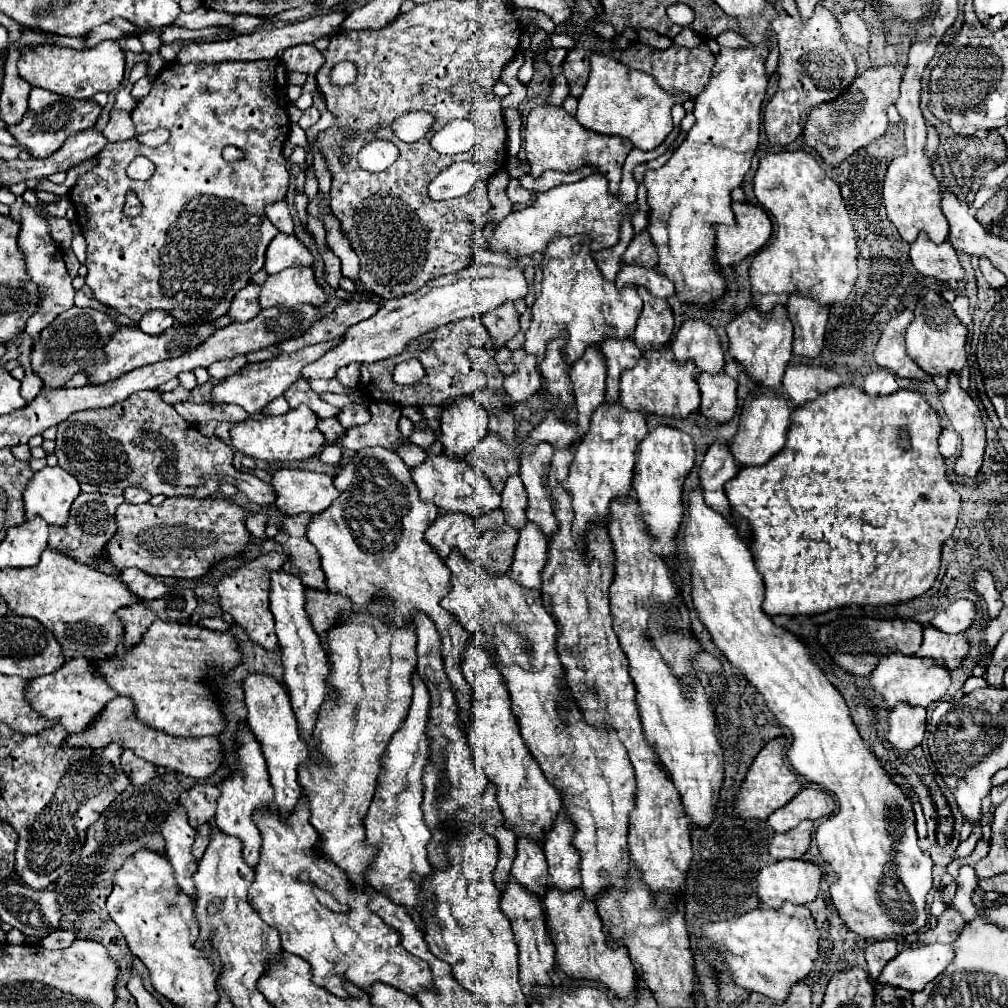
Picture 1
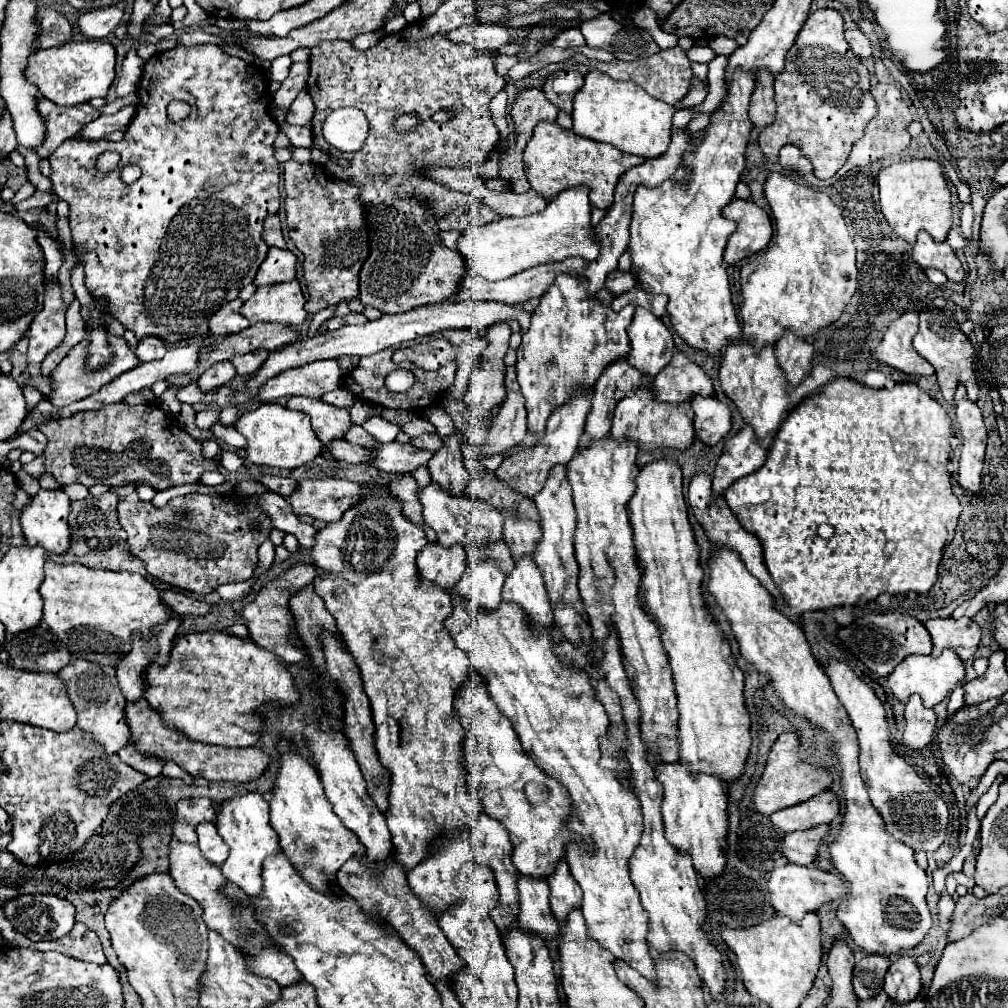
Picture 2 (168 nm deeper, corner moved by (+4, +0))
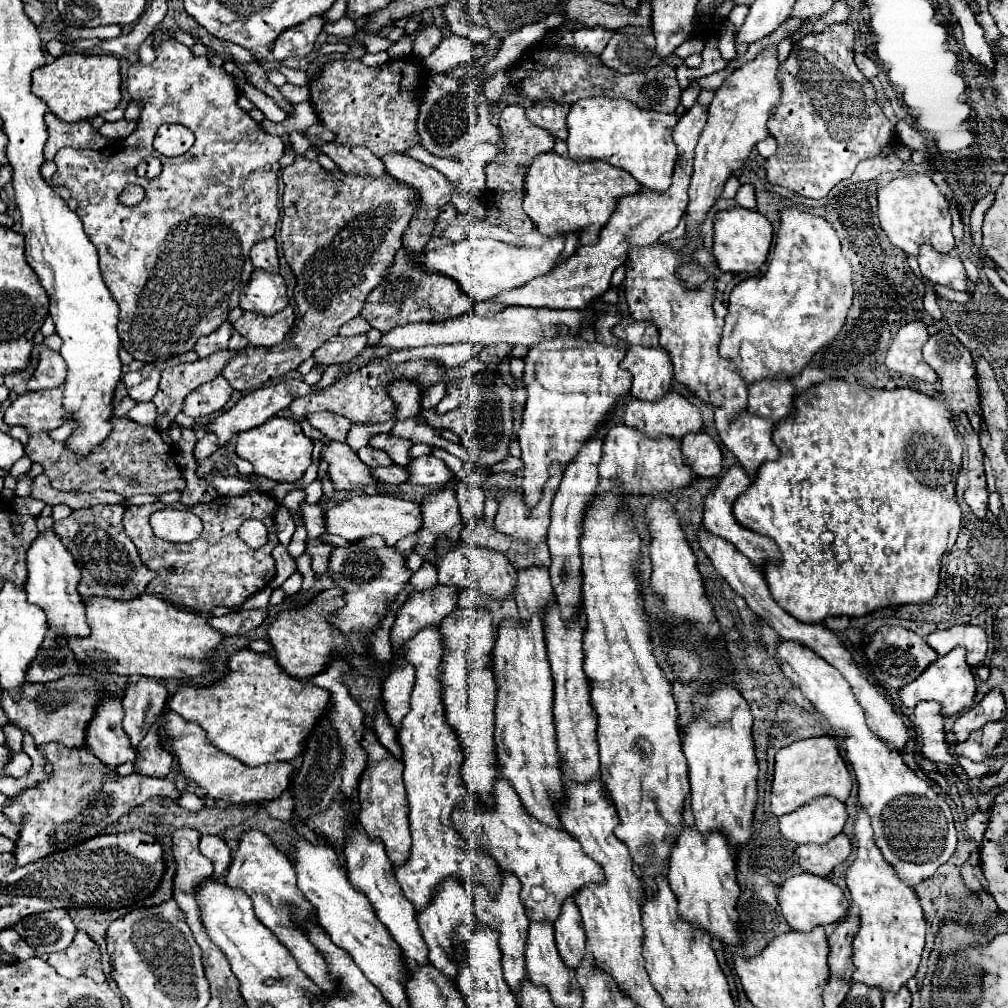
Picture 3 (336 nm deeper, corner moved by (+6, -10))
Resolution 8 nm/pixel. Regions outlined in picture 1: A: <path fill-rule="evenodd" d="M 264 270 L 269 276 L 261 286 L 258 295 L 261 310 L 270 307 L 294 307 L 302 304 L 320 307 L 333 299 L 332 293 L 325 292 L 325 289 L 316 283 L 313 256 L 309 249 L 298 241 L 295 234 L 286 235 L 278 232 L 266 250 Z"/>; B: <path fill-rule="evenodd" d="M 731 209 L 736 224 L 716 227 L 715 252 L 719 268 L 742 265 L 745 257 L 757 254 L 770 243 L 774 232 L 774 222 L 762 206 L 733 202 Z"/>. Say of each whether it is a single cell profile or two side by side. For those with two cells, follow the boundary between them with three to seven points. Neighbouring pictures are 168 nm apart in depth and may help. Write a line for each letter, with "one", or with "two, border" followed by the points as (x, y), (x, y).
A: two, border (313, 266), (289, 266), (269, 276)
B: one

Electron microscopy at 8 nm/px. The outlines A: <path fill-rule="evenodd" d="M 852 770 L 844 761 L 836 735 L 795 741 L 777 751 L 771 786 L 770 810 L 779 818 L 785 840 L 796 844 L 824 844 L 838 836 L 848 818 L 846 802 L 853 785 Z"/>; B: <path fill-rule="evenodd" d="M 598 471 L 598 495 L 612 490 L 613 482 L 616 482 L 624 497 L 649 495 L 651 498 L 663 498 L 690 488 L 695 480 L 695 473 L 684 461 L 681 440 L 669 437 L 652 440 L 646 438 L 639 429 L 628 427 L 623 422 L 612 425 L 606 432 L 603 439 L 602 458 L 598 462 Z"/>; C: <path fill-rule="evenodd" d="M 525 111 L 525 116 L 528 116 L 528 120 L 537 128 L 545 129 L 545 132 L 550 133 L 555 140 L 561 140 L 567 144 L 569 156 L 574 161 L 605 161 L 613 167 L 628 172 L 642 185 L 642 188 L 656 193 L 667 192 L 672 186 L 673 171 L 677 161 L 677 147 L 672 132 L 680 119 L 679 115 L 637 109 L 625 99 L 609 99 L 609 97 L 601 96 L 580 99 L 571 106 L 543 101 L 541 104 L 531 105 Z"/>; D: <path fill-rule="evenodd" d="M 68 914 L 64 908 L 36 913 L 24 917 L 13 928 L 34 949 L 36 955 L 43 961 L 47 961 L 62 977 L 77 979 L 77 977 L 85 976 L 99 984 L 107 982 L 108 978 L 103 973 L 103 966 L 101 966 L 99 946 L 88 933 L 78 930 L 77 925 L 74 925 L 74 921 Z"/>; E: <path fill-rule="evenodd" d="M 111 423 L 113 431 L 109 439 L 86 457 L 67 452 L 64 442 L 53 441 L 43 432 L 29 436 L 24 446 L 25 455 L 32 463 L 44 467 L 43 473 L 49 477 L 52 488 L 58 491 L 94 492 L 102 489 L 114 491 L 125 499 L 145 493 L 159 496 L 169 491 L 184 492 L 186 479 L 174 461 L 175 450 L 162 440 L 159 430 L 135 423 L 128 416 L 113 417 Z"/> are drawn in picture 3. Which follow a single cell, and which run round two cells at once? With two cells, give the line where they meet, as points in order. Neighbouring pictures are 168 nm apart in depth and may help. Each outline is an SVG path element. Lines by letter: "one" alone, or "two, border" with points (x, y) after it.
A: two, border (843, 802), (835, 796), (824, 794), (807, 800), (800, 807), (783, 814), (779, 818)
B: one
C: two, border (570, 106), (566, 115), (567, 136), (565, 141)
D: two, border (79, 930), (63, 950), (40, 953), (38, 955)
E: one

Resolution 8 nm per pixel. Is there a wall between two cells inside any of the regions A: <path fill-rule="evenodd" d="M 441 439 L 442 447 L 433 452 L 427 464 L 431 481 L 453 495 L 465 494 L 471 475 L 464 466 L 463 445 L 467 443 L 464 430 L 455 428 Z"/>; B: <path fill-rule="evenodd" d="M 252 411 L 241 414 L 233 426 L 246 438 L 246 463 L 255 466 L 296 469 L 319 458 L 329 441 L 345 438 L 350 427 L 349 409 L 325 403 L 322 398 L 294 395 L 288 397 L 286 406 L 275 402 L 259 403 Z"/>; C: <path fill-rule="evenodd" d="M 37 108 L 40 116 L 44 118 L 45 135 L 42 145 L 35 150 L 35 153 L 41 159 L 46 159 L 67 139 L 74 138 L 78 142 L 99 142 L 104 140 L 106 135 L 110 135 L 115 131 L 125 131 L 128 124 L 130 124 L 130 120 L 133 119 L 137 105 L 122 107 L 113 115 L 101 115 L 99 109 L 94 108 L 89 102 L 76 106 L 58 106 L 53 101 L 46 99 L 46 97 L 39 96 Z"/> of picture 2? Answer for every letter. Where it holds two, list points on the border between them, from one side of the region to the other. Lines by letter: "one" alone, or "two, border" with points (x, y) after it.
A: one
B: two, border (285, 407), (293, 410), (302, 410), (309, 416), (311, 428), (323, 446)
C: two, border (100, 113), (86, 124), (72, 137)

